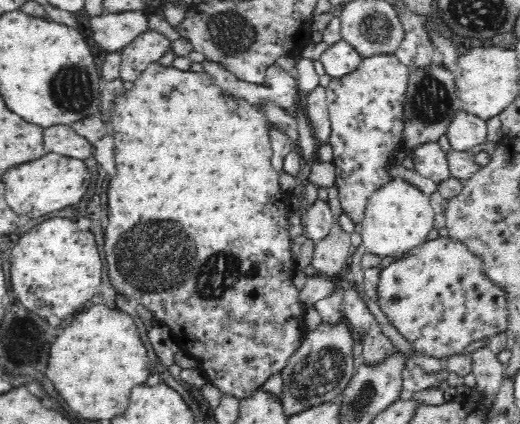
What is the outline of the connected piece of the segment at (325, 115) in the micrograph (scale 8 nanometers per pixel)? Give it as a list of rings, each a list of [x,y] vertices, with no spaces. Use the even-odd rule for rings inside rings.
[[[318,85],[306,96],[306,115],[314,130],[317,143],[329,142],[331,122],[329,121],[329,105],[325,88]]]

